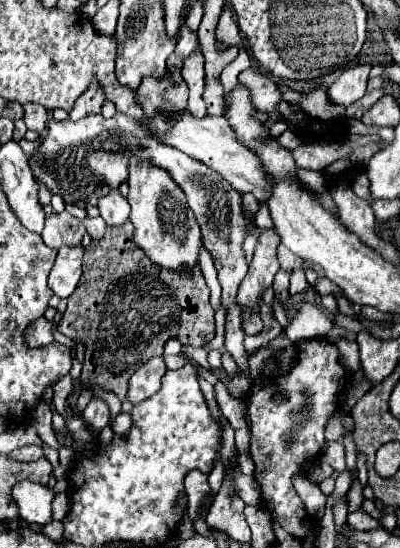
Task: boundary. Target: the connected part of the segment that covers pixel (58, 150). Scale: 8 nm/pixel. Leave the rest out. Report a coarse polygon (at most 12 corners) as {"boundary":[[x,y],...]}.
{"boundary":[[128,115],[52,121],[30,167],[96,207],[130,159],[170,173],[212,255],[224,347],[248,367],[236,291],[248,273],[240,193]]}

